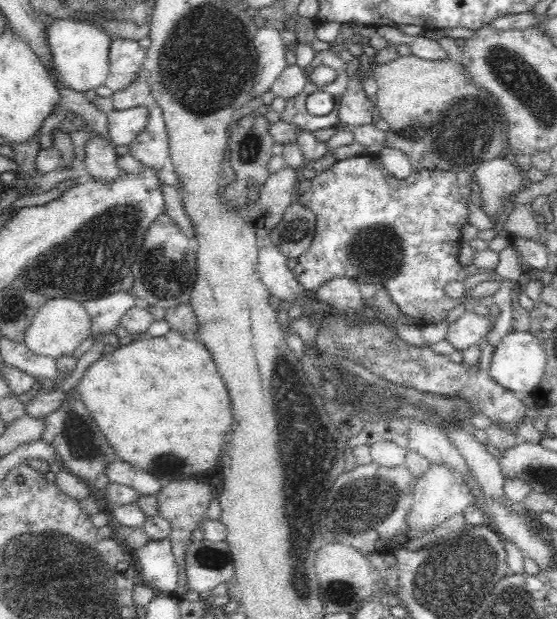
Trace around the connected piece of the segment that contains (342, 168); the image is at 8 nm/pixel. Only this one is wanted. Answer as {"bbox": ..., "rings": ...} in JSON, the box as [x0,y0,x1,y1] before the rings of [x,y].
{"bbox":[293,155,473,326],"rings":[[[366,155],[366,156],[353,156],[347,159],[339,160],[337,163],[334,163],[328,169],[324,169],[320,175],[316,175],[316,177],[312,177],[310,179],[311,186],[310,189],[303,192],[301,195],[297,195],[295,200],[306,207],[306,209],[310,209],[312,213],[316,216],[317,222],[314,232],[314,237],[310,247],[298,258],[298,263],[293,269],[294,277],[296,281],[304,288],[308,293],[314,294],[322,285],[322,283],[326,283],[326,281],[330,281],[330,279],[338,279],[338,277],[349,277],[353,279],[356,283],[372,283],[372,285],[376,285],[376,288],[384,288],[390,299],[394,304],[398,305],[399,310],[404,313],[404,315],[408,315],[408,317],[412,317],[412,319],[416,319],[419,321],[419,326],[422,324],[429,323],[440,323],[443,320],[447,319],[448,312],[454,307],[458,307],[460,303],[465,303],[473,305],[470,300],[470,293],[466,294],[466,299],[451,299],[445,293],[445,285],[450,281],[464,281],[467,278],[470,270],[463,267],[459,262],[459,249],[462,245],[461,240],[461,229],[466,225],[468,221],[468,199],[462,193],[460,193],[460,188],[458,188],[458,177],[457,173],[448,170],[429,170],[426,168],[413,168],[412,173],[408,177],[403,177],[402,179],[398,179],[394,177],[392,174],[388,173],[388,170],[383,167],[382,162],[377,155]]]}

